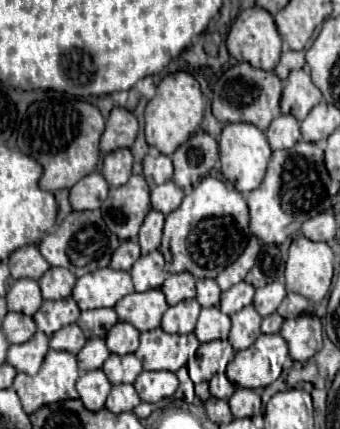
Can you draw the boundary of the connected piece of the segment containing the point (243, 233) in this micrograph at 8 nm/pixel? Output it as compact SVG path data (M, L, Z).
M213 176L203 178L181 202L177 210L173 210L165 218L163 228L163 242L159 246L161 254L165 256L165 270L167 272L191 272L195 278L217 278L221 270L225 270L239 254L243 254L247 242L251 238L249 232L249 206L241 192L237 192L231 184L217 180Z

